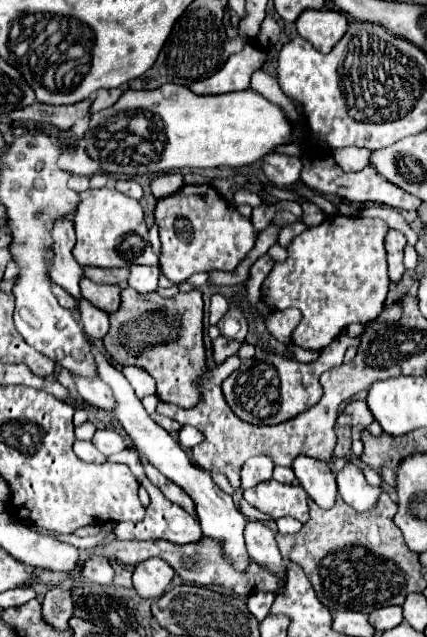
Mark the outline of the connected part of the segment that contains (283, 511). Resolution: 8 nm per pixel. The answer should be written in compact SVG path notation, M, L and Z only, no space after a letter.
M269 479L243 491L243 497L249 505L270 515L274 520L291 516L304 524L310 518L307 493L297 483L281 485L275 479Z

